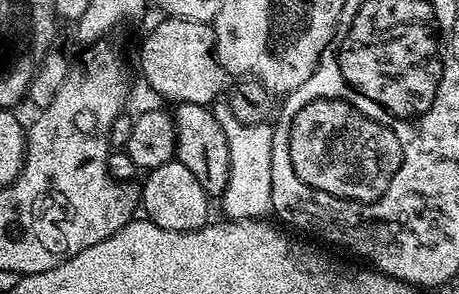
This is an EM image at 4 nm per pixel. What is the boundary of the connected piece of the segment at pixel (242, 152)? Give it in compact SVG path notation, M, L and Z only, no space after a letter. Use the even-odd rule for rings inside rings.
M220 100L211 107L211 112L222 124L230 148L230 180L226 184L222 201L224 210L232 220L260 220L271 211L270 200L270 144L272 126L268 124L242 124L228 107L227 101Z

